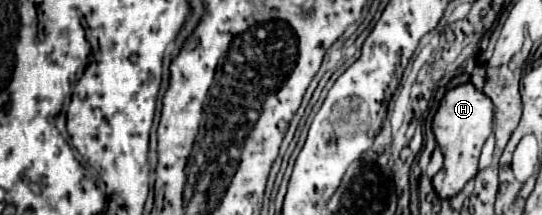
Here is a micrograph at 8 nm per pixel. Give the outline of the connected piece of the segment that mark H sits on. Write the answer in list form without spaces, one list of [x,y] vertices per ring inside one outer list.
[[[472,83],[448,91],[446,97],[442,99],[440,109],[432,123],[432,131],[444,155],[442,169],[432,177],[432,187],[440,199],[450,199],[458,195],[462,187],[476,177],[480,151],[492,133],[492,107],[494,107],[492,101],[484,93],[476,91]]]

